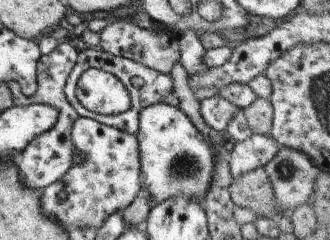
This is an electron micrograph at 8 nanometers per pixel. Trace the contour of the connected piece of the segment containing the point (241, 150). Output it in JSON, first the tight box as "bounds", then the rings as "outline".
{"bounds":[229,133,280,177],"outline":[[[253,133],[250,138],[232,146],[229,165],[234,177],[265,167],[280,150],[271,135]]]}

